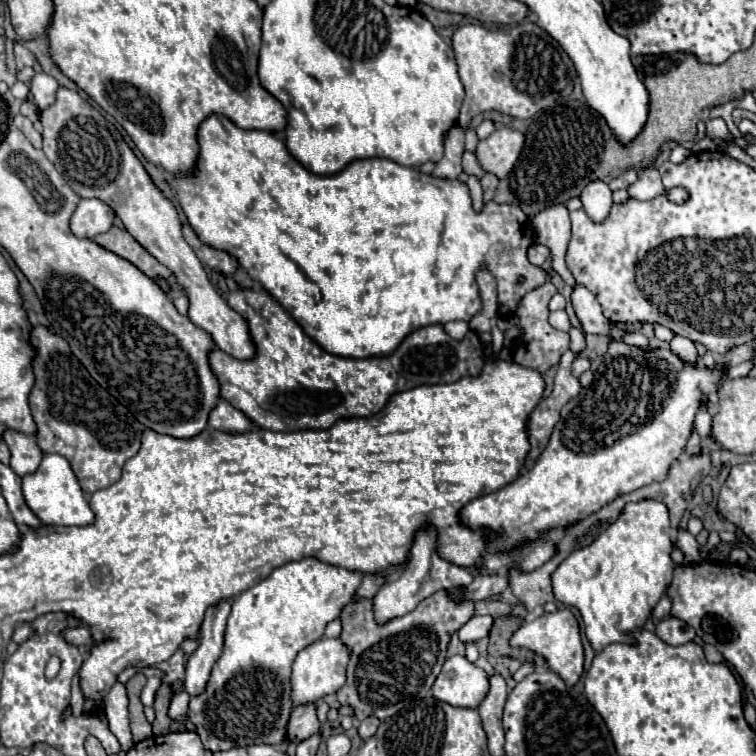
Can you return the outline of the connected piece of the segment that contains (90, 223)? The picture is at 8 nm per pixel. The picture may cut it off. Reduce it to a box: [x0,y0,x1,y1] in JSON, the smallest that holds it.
[70,198,114,238]

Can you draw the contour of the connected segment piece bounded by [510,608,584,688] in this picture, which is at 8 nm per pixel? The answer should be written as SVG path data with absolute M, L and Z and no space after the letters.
M560 608L554 614L542 614L540 618L532 620L532 622L524 622L512 634L510 646L526 648L526 650L532 650L532 652L544 656L544 660L548 662L548 668L552 672L556 672L570 688L578 682L578 678L582 674L584 648L582 648L582 640L580 640L580 628L578 628L574 614L568 608Z

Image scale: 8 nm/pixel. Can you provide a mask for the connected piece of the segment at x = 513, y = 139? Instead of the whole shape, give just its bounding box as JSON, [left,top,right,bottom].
[476,126,526,178]

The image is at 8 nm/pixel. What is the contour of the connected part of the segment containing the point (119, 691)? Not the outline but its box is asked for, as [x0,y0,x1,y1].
[104,682,134,750]

